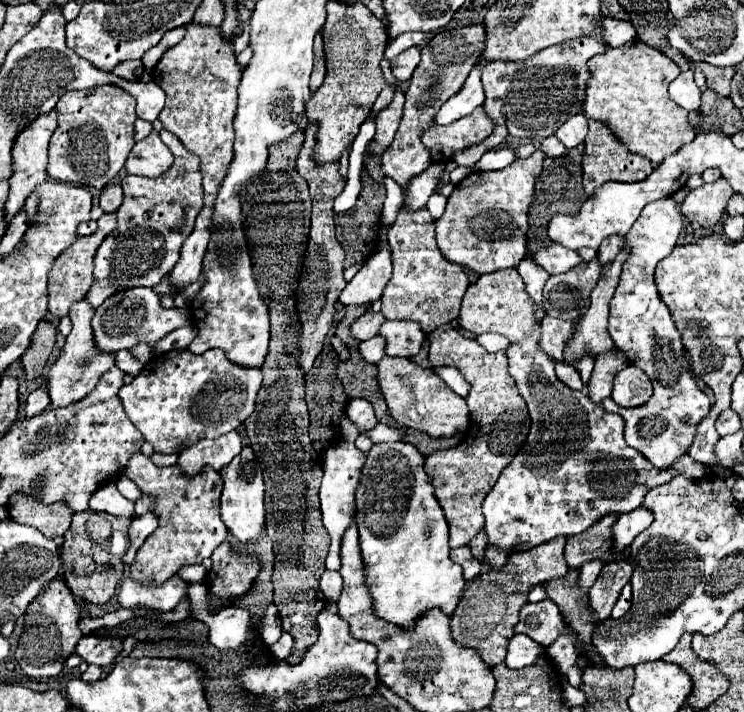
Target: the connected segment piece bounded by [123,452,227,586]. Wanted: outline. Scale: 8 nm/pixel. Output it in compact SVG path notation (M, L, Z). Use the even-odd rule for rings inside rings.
M135 452L125 466L123 474L131 478L141 492L153 494L157 504L153 512L159 516L159 528L139 548L135 562L131 564L131 578L141 584L163 584L185 564L201 564L211 552L227 538L227 528L219 518L219 496L223 488L221 474L213 468L203 468L197 476L183 476L179 466L159 468L149 456Z

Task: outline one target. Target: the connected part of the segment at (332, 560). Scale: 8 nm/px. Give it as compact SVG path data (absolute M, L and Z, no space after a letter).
M339 440L325 450L323 482L321 482L319 498L321 498L323 522L331 534L331 546L329 546L329 554L327 554L327 568L329 570L339 570L339 544L341 544L341 536L343 536L345 528L351 522L351 516L355 514L355 490L359 486L363 462L365 462L365 454L361 450L357 450L355 444L345 442L345 440Z

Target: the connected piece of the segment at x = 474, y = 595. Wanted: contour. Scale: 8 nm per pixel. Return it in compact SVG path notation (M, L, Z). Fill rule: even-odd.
M559 536L527 552L511 554L503 568L491 568L489 572L479 574L475 580L471 580L451 616L451 630L455 634L455 640L463 642L463 646L479 650L481 658L485 658L489 666L501 664L507 654L509 640L513 638L513 626L519 622L519 610L527 604L529 590L537 584L563 578L569 572L569 566L563 558L565 540L567 538Z

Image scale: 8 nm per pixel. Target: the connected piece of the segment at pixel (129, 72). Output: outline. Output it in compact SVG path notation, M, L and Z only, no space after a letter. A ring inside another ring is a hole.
M141 60L119 62L119 66L115 66L113 72L125 80L139 80L143 74L143 64L141 64Z

